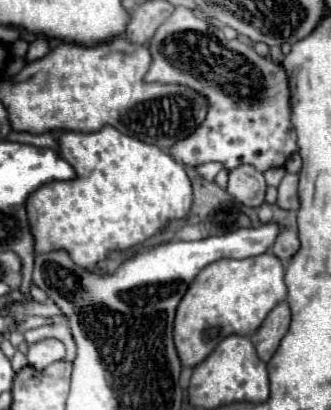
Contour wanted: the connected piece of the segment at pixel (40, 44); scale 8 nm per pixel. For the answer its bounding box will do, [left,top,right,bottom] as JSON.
[27,35,49,61]

